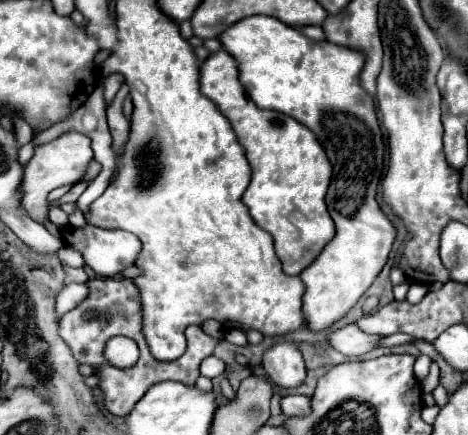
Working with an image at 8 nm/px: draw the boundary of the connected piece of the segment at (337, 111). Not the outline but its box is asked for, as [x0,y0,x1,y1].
[219,16,395,330]

